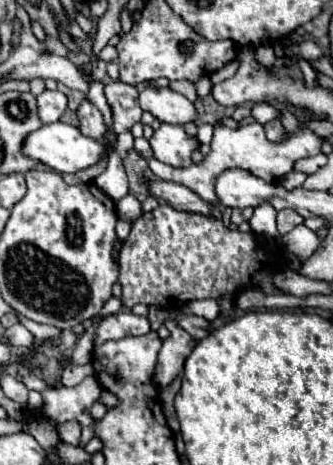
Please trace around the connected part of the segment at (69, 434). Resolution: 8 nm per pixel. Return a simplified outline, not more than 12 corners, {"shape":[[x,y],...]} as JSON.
{"shape":[[70,420],[58,426],[62,442],[78,446],[82,426]]}

